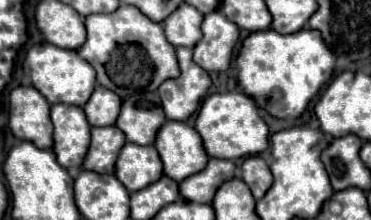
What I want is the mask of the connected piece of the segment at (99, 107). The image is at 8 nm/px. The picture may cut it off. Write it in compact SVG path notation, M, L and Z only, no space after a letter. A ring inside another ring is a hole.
M99 85L95 87L91 99L83 107L89 125L115 125L119 109L121 109L119 95Z

